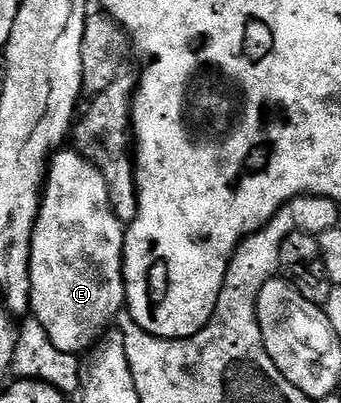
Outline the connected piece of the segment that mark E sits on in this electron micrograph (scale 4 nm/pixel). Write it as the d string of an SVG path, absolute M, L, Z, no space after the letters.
M74 150L63 151L56 151L51 158L47 169L47 178L43 185L43 199L39 201L39 217L35 223L33 238L31 239L31 312L41 322L41 326L45 328L49 338L52 339L53 346L57 350L82 354L116 323L119 313L124 311L127 298L127 291L123 285L123 238L125 226L112 212L109 190L105 186L103 176L95 169L94 164L90 164L85 157L80 156Z

